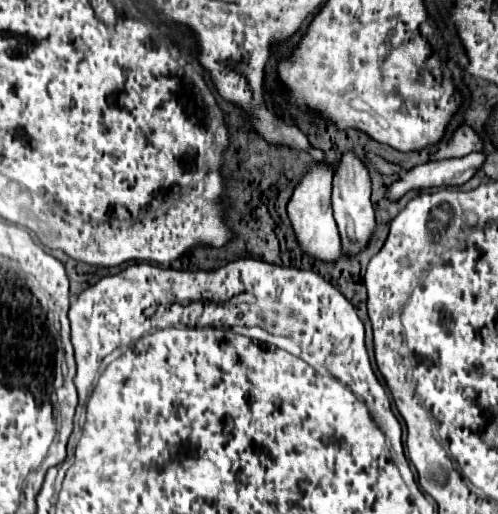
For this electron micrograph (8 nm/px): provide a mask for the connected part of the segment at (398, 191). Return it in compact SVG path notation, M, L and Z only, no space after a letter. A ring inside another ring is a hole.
M474 152L458 160L438 160L420 164L404 172L392 186L386 190L386 198L396 202L410 190L434 188L434 186L460 186L468 182L476 170L482 166L482 154Z

